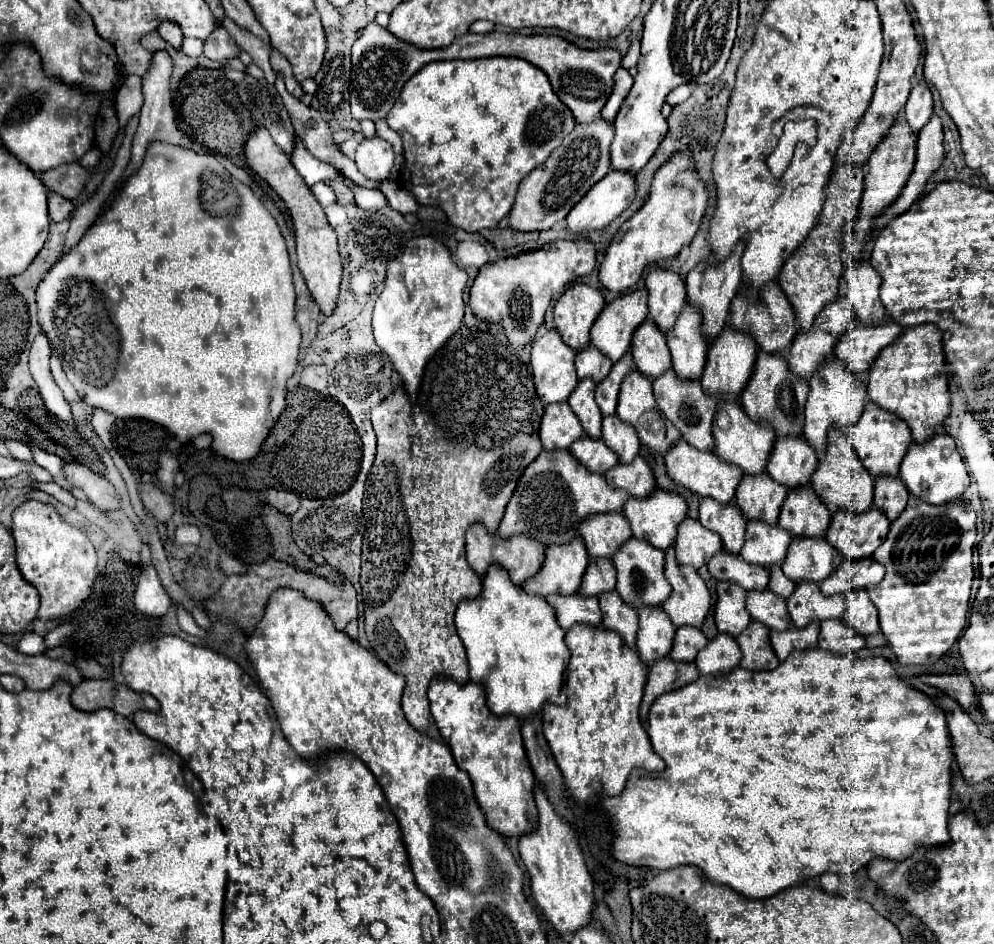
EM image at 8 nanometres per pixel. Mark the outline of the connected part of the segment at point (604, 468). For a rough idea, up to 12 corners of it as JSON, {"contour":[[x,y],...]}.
{"contour":[[581,437],[571,455],[591,473],[605,475],[617,455],[601,441]]}

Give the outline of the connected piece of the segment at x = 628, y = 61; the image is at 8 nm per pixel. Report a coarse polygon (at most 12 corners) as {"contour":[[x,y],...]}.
{"contour":[[639,41],[631,43],[621,67],[629,71],[639,61]]}

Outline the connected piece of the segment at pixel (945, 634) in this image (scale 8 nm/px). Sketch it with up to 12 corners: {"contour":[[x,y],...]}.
{"contour":[[911,497],[867,593],[901,665],[961,635],[975,513]]}

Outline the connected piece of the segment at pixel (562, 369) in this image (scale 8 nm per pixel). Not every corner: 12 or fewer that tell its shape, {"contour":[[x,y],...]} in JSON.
{"contour":[[557,331],[531,349],[533,385],[545,405],[567,401],[579,379],[575,351]]}

